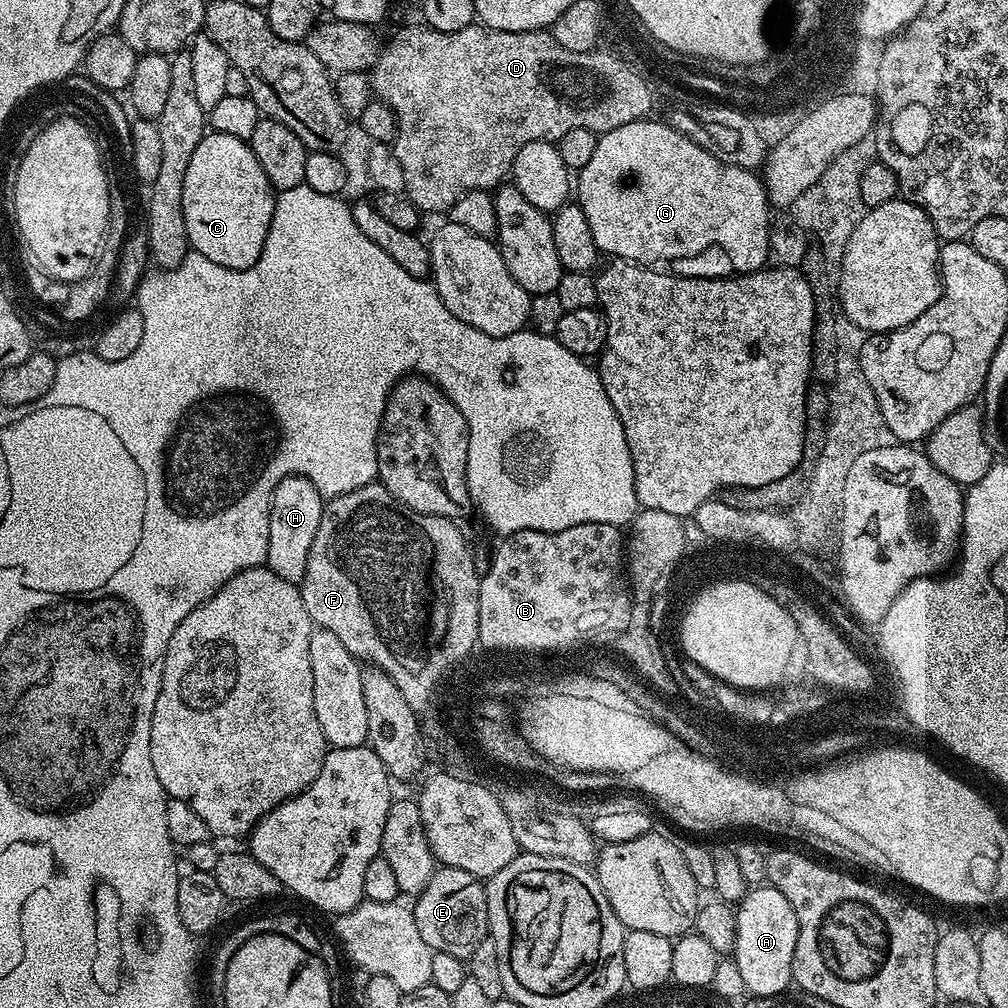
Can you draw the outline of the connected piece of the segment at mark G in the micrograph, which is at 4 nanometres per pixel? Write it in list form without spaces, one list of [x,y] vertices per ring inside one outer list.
[[[645,118],[626,122],[626,126],[618,126],[614,130],[603,133],[594,146],[594,155],[586,166],[578,169],[574,180],[574,196],[578,201],[582,214],[586,214],[586,222],[590,222],[590,234],[594,234],[594,242],[605,257],[627,260],[629,264],[641,266],[670,266],[678,276],[710,276],[723,278],[733,274],[758,272],[768,263],[768,234],[770,231],[770,201],[764,189],[764,181],[753,169],[739,168],[733,164],[722,162],[698,146],[686,134],[674,130],[663,119]]]

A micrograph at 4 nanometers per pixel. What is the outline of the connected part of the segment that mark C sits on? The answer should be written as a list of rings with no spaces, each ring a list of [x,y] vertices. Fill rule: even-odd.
[[[213,131],[205,134],[190,158],[186,182],[182,182],[182,214],[186,218],[186,234],[191,251],[230,270],[254,266],[262,254],[262,246],[266,246],[266,234],[270,230],[275,205],[273,186],[266,178],[262,166],[258,166],[258,158],[254,158],[251,147],[243,140],[230,138],[230,134]]]

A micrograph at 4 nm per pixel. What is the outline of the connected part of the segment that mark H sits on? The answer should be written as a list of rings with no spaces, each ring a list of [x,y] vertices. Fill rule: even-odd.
[[[287,476],[278,484],[272,495],[270,506],[270,534],[268,535],[268,559],[266,566],[278,578],[286,578],[286,582],[299,585],[306,574],[310,548],[314,546],[314,534],[318,534],[318,526],[322,522],[325,497],[304,476]]]

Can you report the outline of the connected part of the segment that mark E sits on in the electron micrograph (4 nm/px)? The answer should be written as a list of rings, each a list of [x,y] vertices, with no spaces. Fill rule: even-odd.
[[[443,866],[437,867],[436,873],[430,878],[426,890],[415,897],[411,909],[414,914],[414,922],[418,922],[418,930],[426,942],[426,946],[430,946],[433,952],[454,954],[454,958],[467,962],[474,954],[474,950],[478,950],[478,946],[482,946],[482,942],[489,939],[488,893],[481,877],[466,874],[466,870]]]

